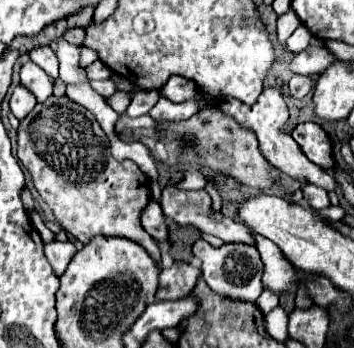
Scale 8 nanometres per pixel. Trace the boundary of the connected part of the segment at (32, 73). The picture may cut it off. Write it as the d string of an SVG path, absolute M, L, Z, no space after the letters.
M32 61L22 65L20 69L20 83L34 93L34 97L42 103L52 95L52 79Z

